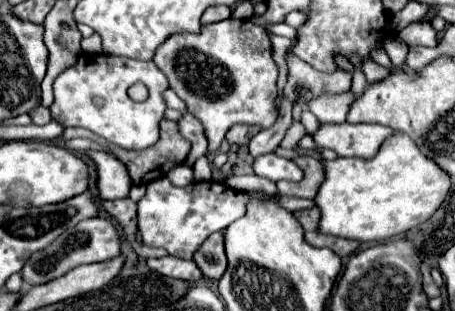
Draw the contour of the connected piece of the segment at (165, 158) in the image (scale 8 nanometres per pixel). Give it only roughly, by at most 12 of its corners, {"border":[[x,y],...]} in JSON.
{"border":[[160,121],[156,145],[108,149],[128,167],[132,183],[164,177],[186,159],[176,121]]}

